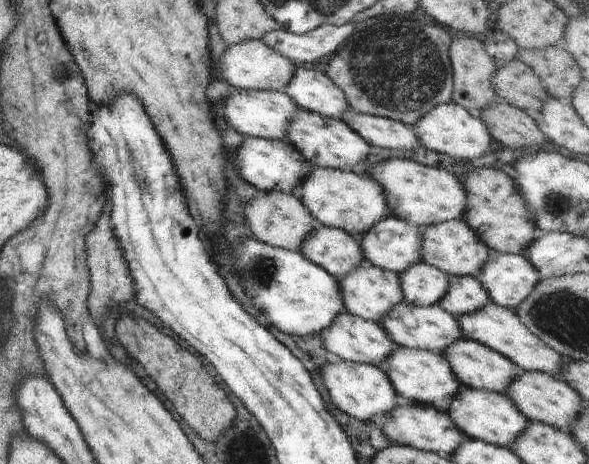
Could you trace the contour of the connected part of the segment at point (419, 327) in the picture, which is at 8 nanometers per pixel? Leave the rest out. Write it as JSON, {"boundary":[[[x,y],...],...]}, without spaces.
{"boundary":[[[401,300],[387,316],[380,319],[379,325],[397,346],[417,348],[430,352],[444,352],[449,345],[463,338],[457,320],[437,304],[416,306]]]}

